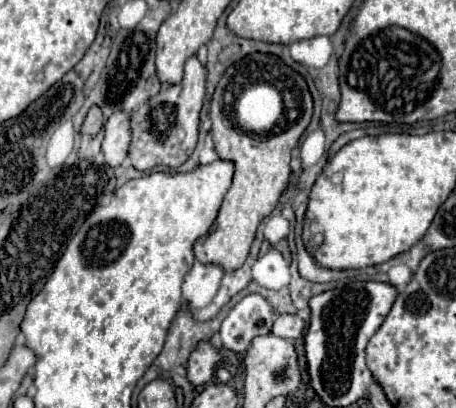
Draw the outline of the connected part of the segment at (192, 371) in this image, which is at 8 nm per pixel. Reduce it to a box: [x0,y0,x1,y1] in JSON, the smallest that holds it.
[185,342,221,386]

